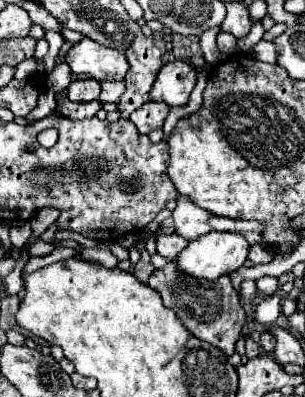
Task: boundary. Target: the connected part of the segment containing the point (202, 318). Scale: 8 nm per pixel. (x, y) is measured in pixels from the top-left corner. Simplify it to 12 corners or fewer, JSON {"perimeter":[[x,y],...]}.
{"perimeter":[[167,262],[149,276],[195,338],[235,352],[245,312],[229,276]]}

